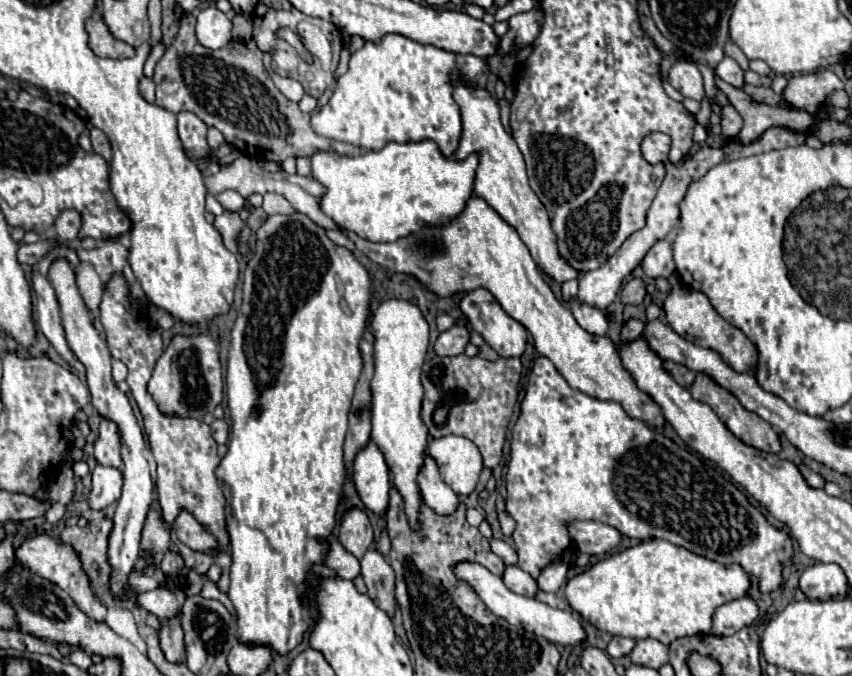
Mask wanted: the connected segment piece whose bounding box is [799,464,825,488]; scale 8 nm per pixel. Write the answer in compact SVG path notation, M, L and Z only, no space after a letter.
M801 464L801 466L799 466L799 470L803 472L803 478L807 480L807 484L811 484L813 488L823 488L823 486L825 486L825 480L823 480L817 472L813 472L809 466Z

